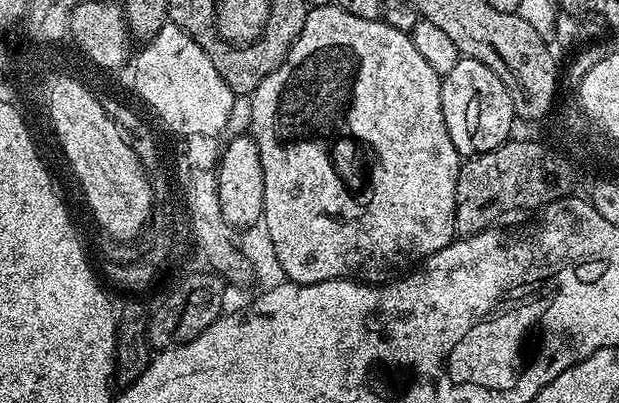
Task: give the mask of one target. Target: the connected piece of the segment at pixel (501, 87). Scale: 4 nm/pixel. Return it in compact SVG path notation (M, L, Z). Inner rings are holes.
M461 58L457 62L457 66L453 66L453 70L449 70L447 76L442 77L443 85L441 86L441 110L445 114L445 126L449 130L449 138L453 138L453 146L459 151L460 157L470 158L473 156L480 156L482 152L488 152L494 148L499 148L506 144L509 137L512 135L511 123L516 123L517 117L515 114L515 107L511 101L511 94L507 87L501 82L501 78L493 70L489 70L489 66L485 66L481 62L470 58Z

